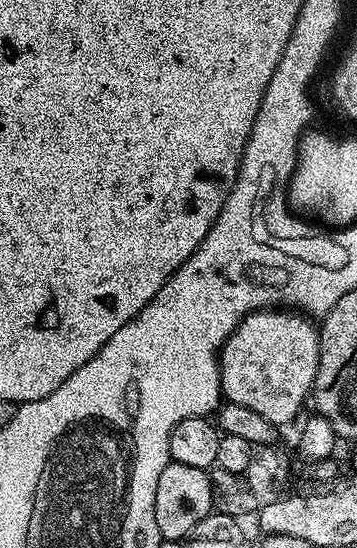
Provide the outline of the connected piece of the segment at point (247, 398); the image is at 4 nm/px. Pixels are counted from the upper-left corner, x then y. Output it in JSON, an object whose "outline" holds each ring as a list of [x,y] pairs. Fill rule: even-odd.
{"outline":[[[288,309],[250,311],[220,350],[223,398],[254,409],[271,423],[288,423],[309,402],[319,356],[320,332],[311,318]]]}

